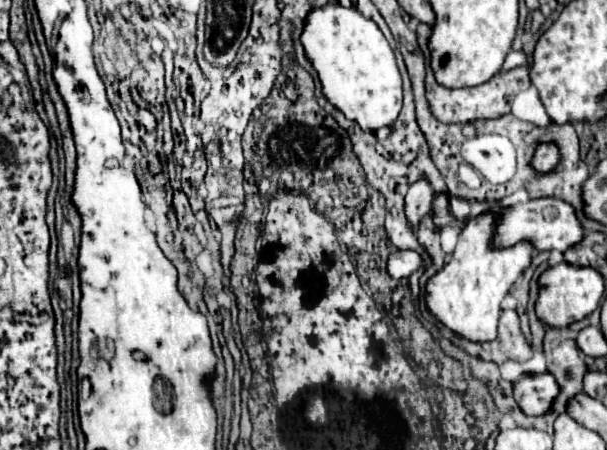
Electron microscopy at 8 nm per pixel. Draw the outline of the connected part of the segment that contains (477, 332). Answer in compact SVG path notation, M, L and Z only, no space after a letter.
M491 213L471 219L459 235L451 261L437 271L425 287L425 303L433 317L459 337L473 343L485 343L497 337L497 321L501 315L499 305L515 279L529 267L533 255L533 247L529 243L517 243L507 249L491 249L493 225L495 217Z

